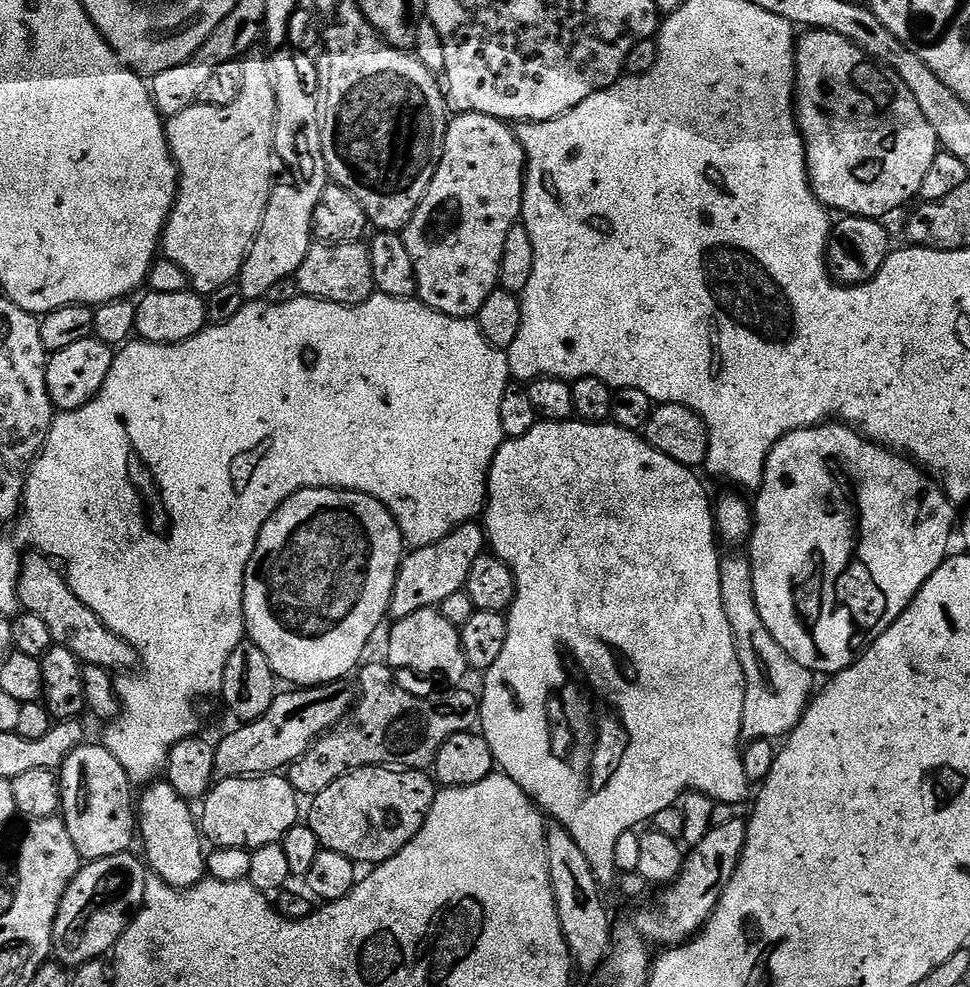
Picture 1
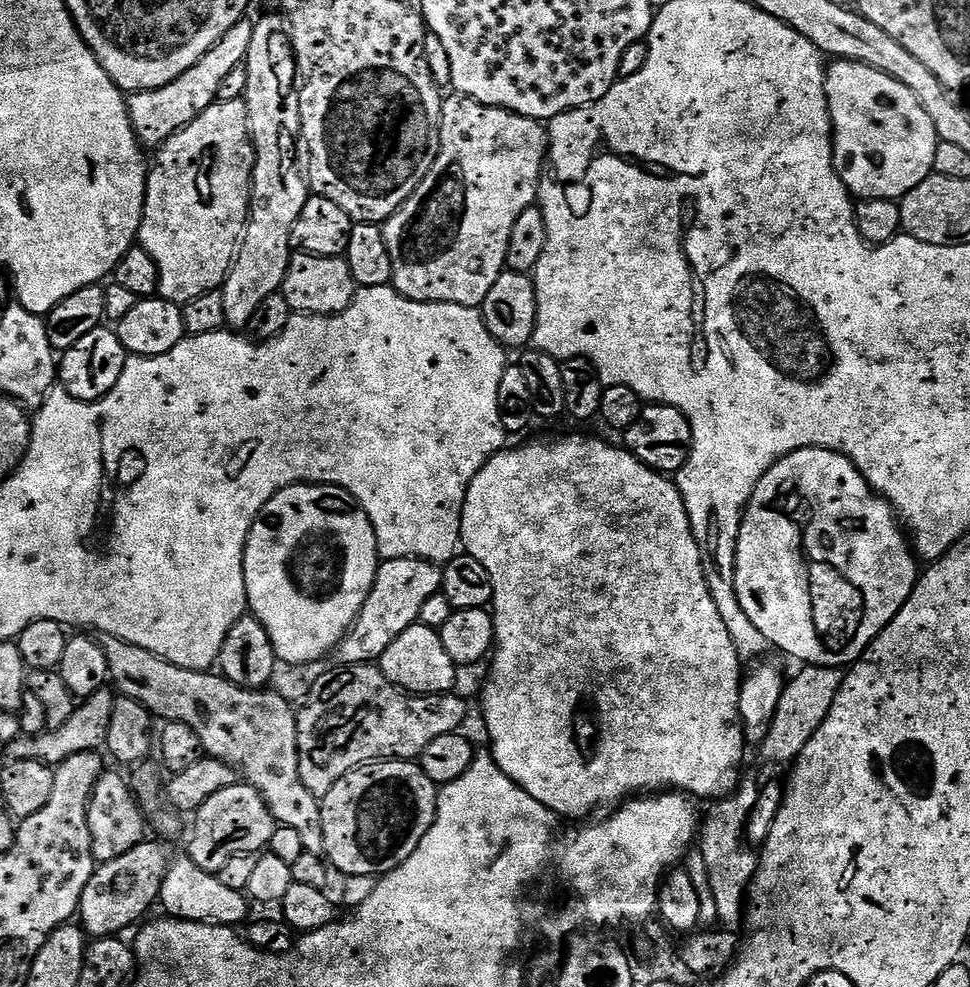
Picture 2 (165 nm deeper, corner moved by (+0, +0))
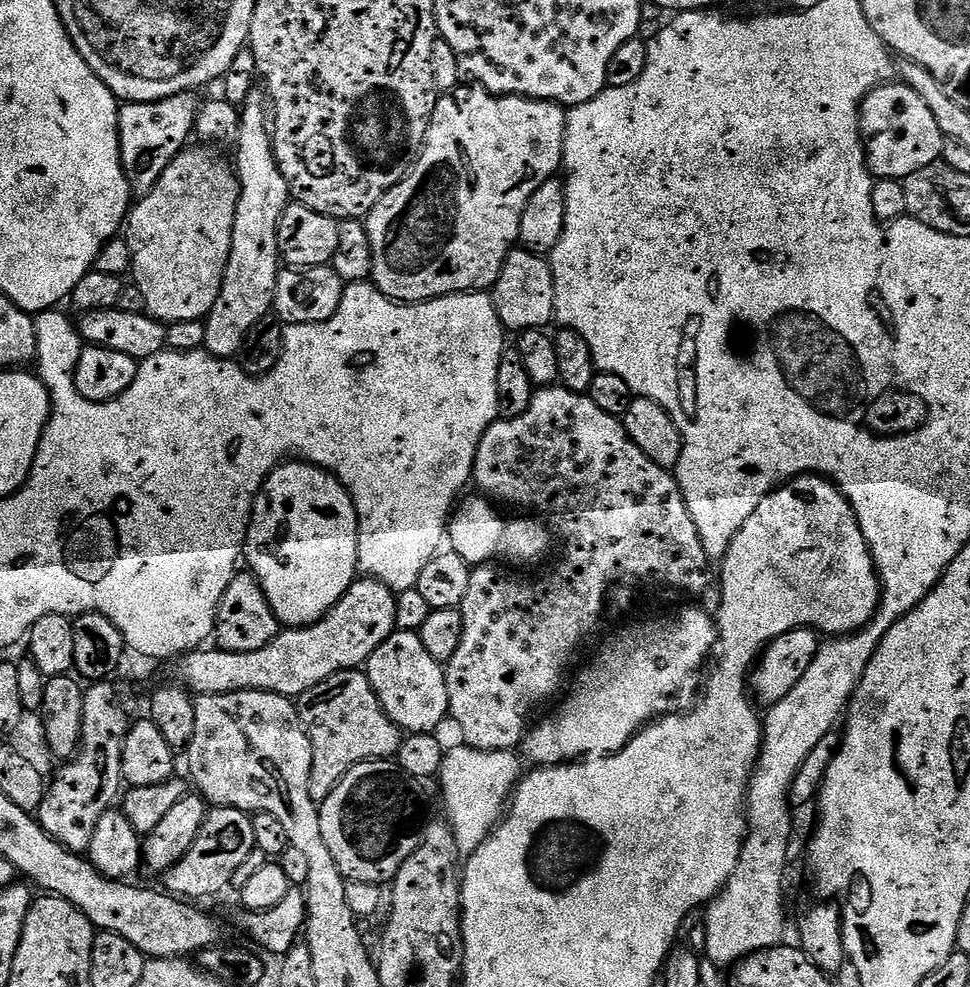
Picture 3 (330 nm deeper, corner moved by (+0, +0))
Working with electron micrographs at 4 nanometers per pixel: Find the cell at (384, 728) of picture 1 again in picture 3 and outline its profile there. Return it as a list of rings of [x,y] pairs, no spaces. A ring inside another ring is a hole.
[[[364,670],[339,672],[298,697],[300,720],[312,747],[310,798],[318,806],[350,769],[367,760],[386,760],[400,750],[402,729],[384,712]]]

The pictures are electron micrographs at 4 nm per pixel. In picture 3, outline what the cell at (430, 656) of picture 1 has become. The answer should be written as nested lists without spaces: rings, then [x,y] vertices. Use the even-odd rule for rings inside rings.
[[[401,632],[390,634],[374,654],[370,654],[366,665],[368,681],[384,707],[384,712],[405,733],[435,733],[436,727],[443,722],[448,711],[448,677],[441,661],[430,658],[426,646],[422,646],[419,632]]]

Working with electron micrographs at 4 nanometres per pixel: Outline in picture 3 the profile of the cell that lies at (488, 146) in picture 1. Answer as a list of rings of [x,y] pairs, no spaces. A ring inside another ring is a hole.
[[[458,86],[453,92],[445,92],[437,99],[436,108],[432,112],[432,123],[424,139],[424,146],[416,158],[415,164],[400,183],[388,191],[385,196],[370,210],[366,217],[366,227],[372,251],[371,283],[383,296],[401,304],[420,304],[424,300],[437,300],[440,296],[456,296],[460,292],[483,292],[495,285],[500,277],[502,266],[508,253],[517,247],[520,239],[520,223],[522,210],[526,210],[526,202],[530,202],[530,194],[538,190],[548,180],[553,179],[561,171],[564,163],[564,121],[566,112],[559,104],[551,104],[548,100],[529,100],[526,96],[498,96],[495,92],[487,92],[485,88]]]

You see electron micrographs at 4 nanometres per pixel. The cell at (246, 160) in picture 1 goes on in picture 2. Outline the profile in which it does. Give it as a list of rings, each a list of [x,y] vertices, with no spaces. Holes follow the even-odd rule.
[[[243,99],[217,100],[190,126],[175,132],[155,149],[156,161],[151,161],[144,217],[140,223],[139,247],[154,258],[160,275],[159,299],[183,306],[207,292],[217,291],[227,278],[235,260],[238,245],[244,235],[252,202],[252,171],[256,151],[248,135],[248,111]]]

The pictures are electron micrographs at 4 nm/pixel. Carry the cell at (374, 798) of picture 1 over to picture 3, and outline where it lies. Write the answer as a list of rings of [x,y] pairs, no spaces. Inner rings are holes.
[[[391,759],[367,760],[350,769],[323,804],[319,805],[322,838],[345,881],[387,885],[395,880],[402,862],[406,862],[406,858],[418,850],[420,840],[424,837],[426,815],[416,788],[419,788],[417,781],[405,774],[399,763]]]

